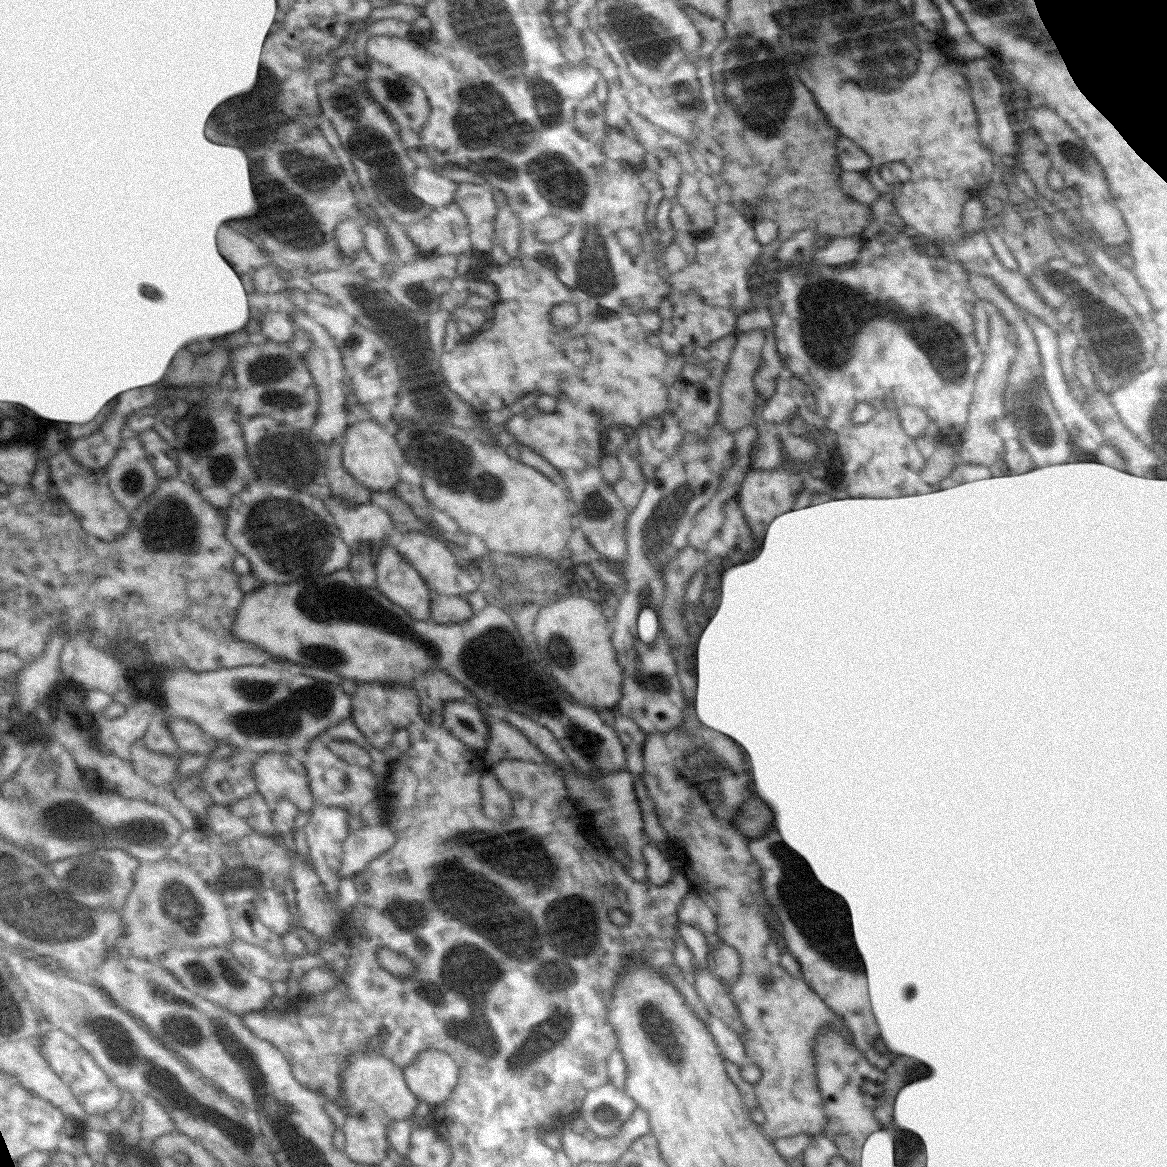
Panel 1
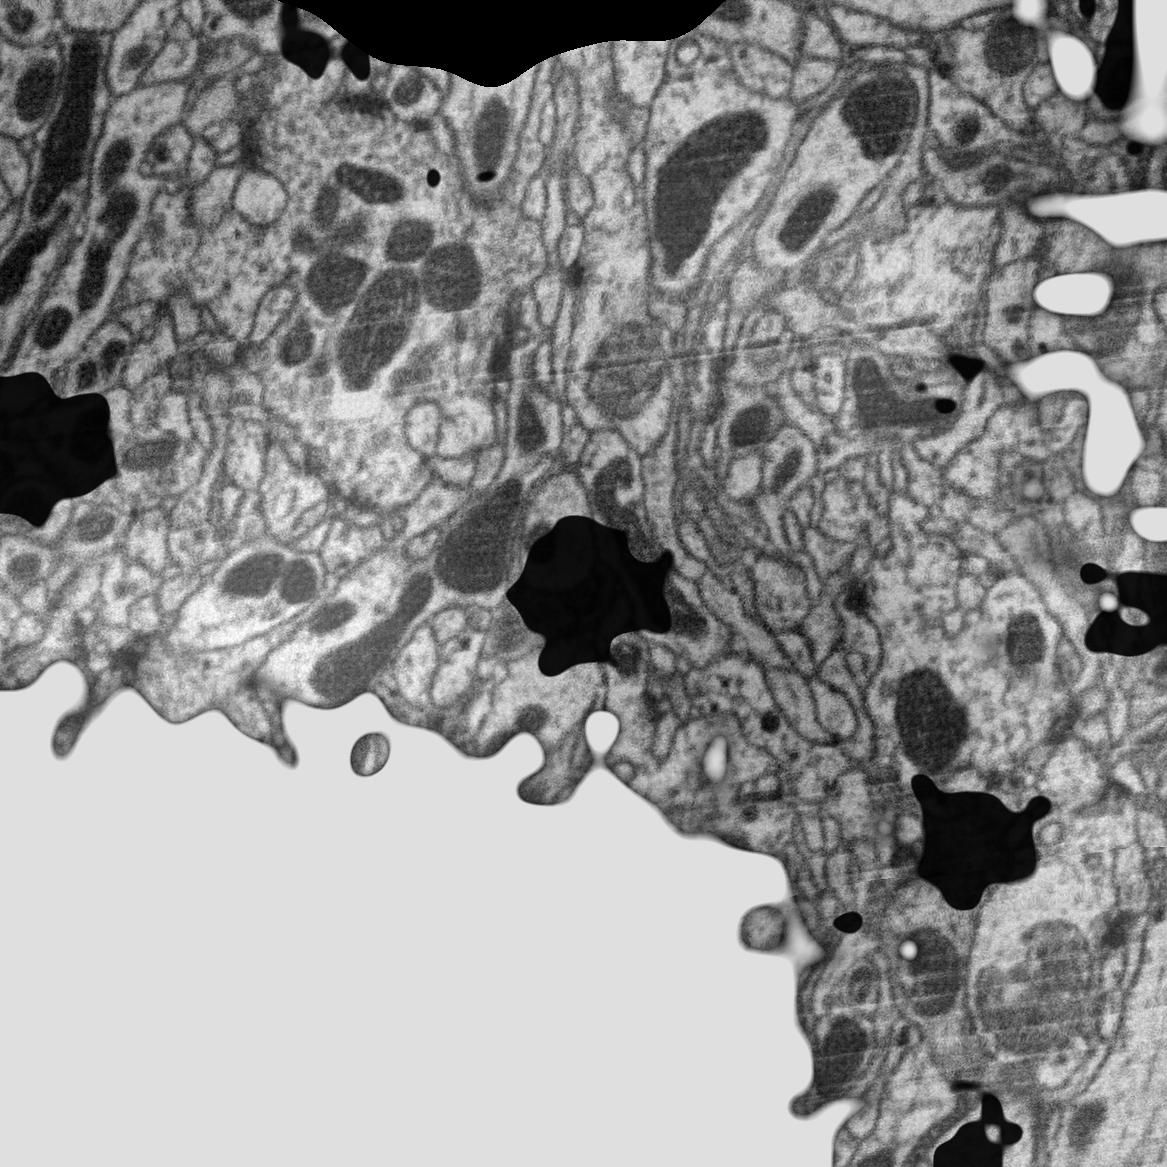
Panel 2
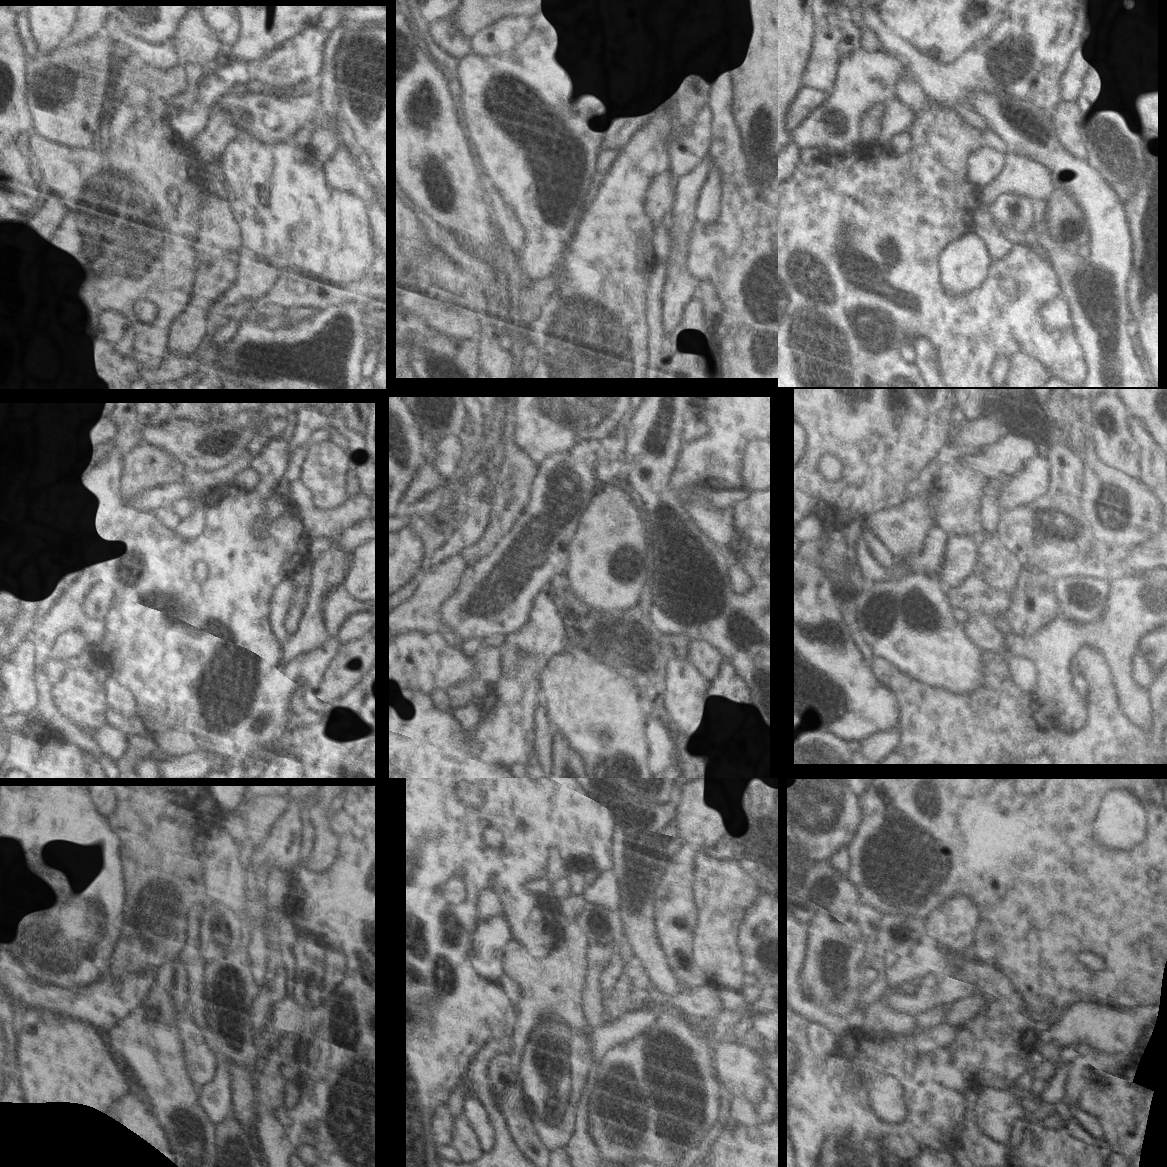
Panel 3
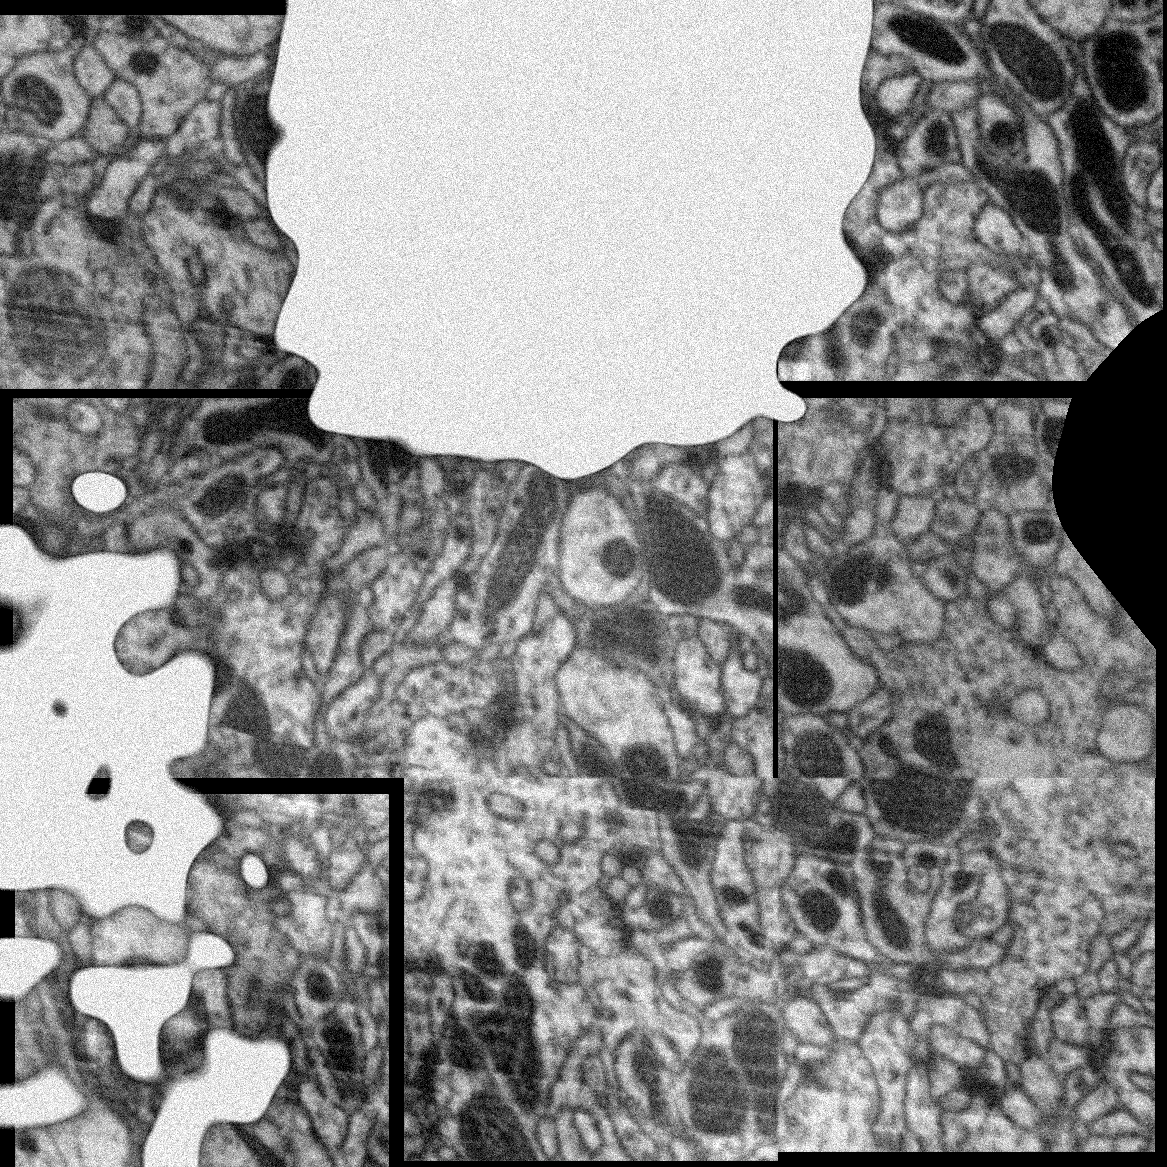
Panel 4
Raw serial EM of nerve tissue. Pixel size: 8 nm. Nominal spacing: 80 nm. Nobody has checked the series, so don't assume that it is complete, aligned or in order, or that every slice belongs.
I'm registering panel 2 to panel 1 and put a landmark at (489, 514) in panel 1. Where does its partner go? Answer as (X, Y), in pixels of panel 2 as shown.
(526, 691)

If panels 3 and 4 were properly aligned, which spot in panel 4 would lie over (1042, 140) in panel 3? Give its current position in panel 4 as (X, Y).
(954, 58)

